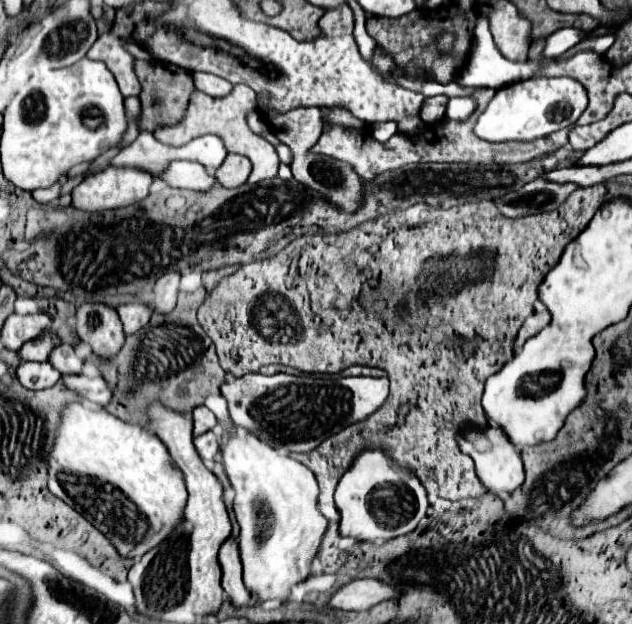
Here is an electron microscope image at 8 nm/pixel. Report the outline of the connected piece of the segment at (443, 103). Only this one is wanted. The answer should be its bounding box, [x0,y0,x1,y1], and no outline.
[421,95,449,125]

